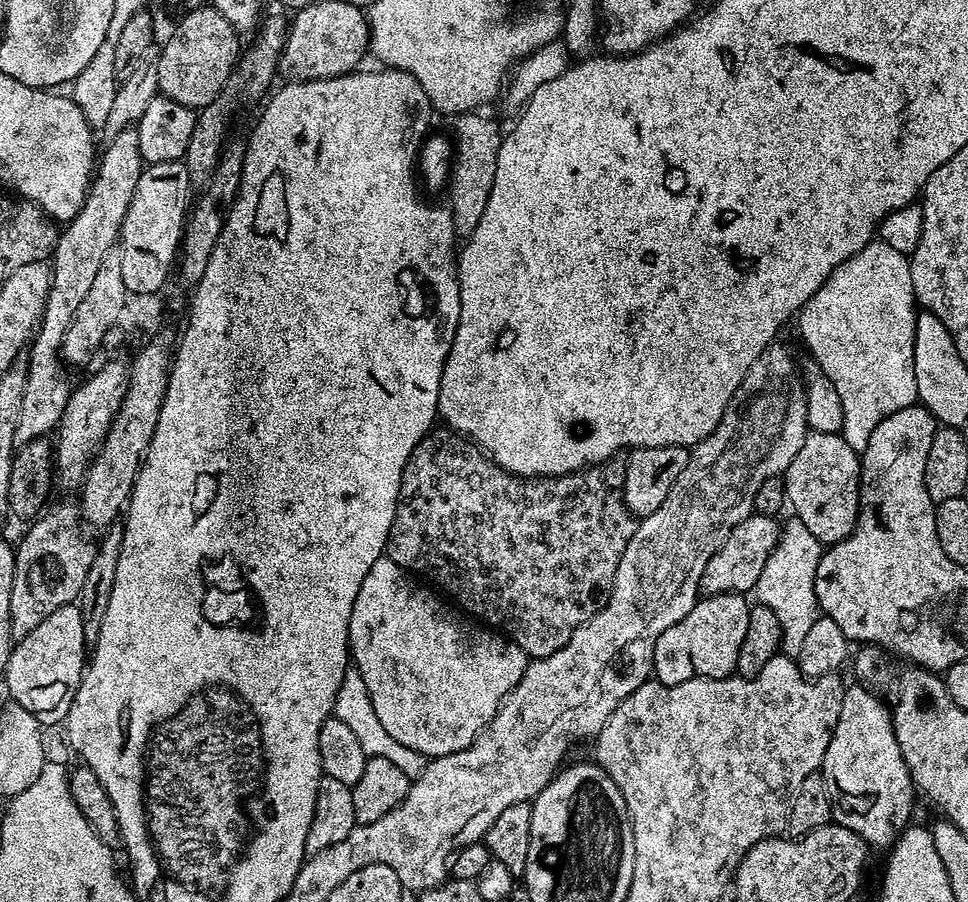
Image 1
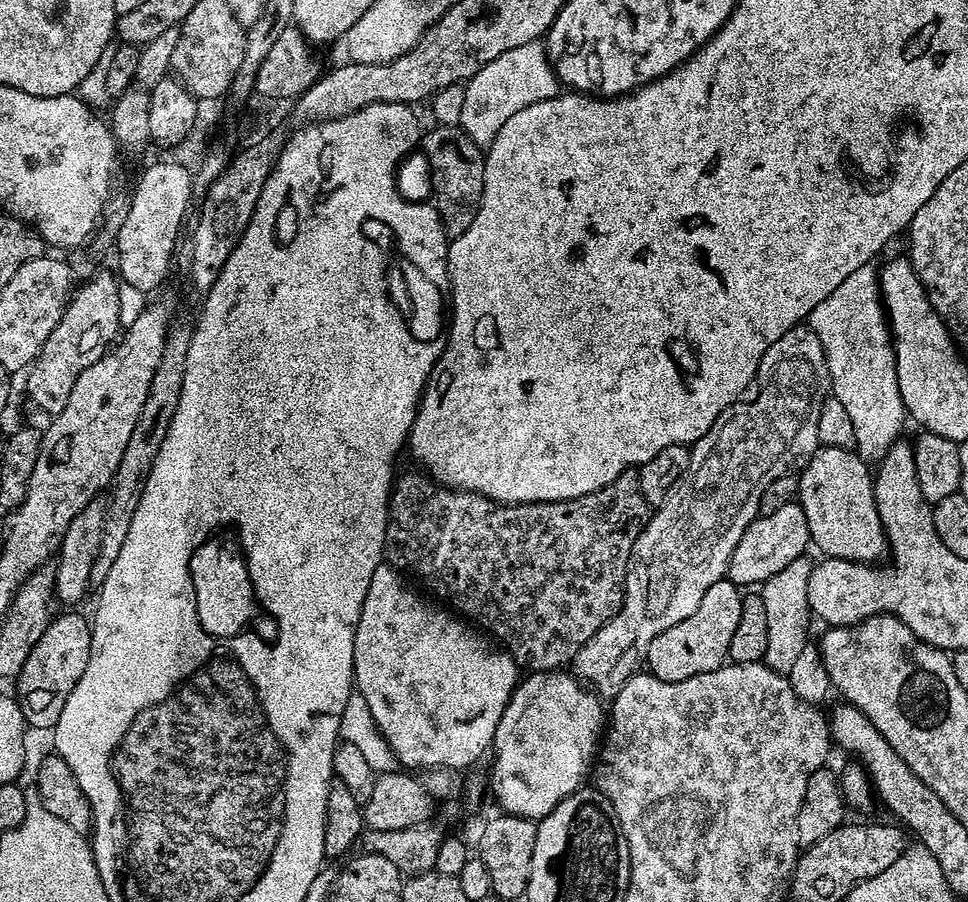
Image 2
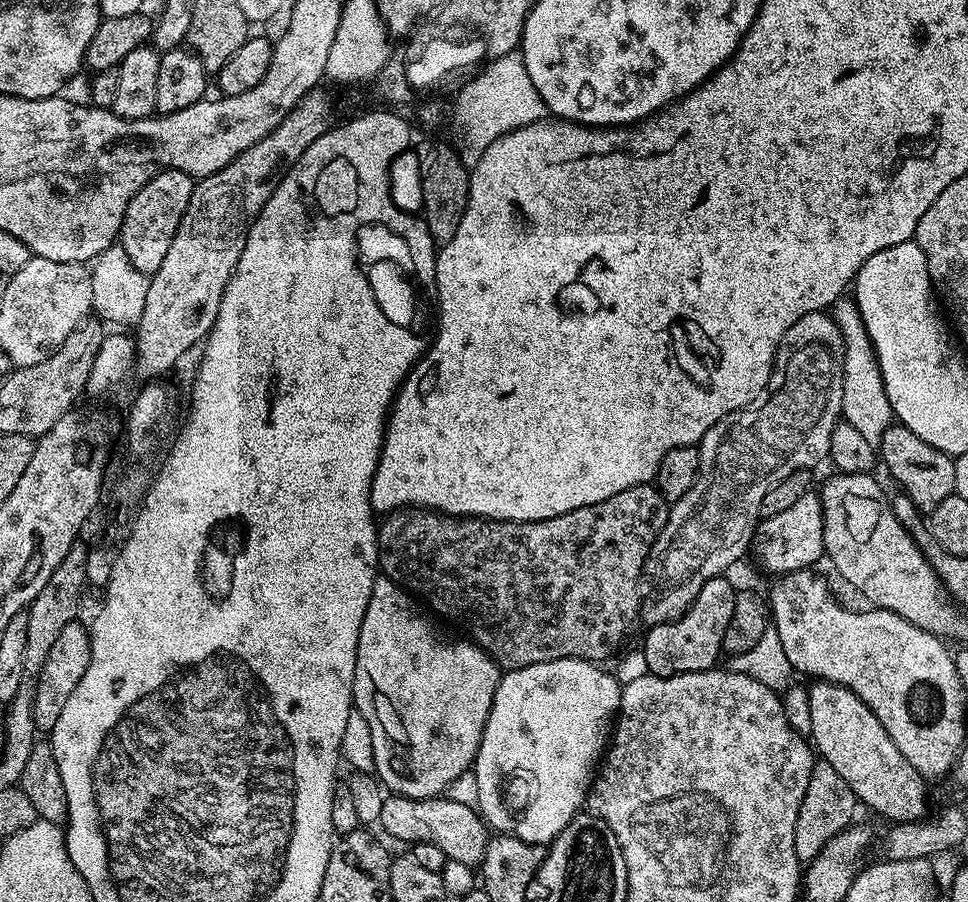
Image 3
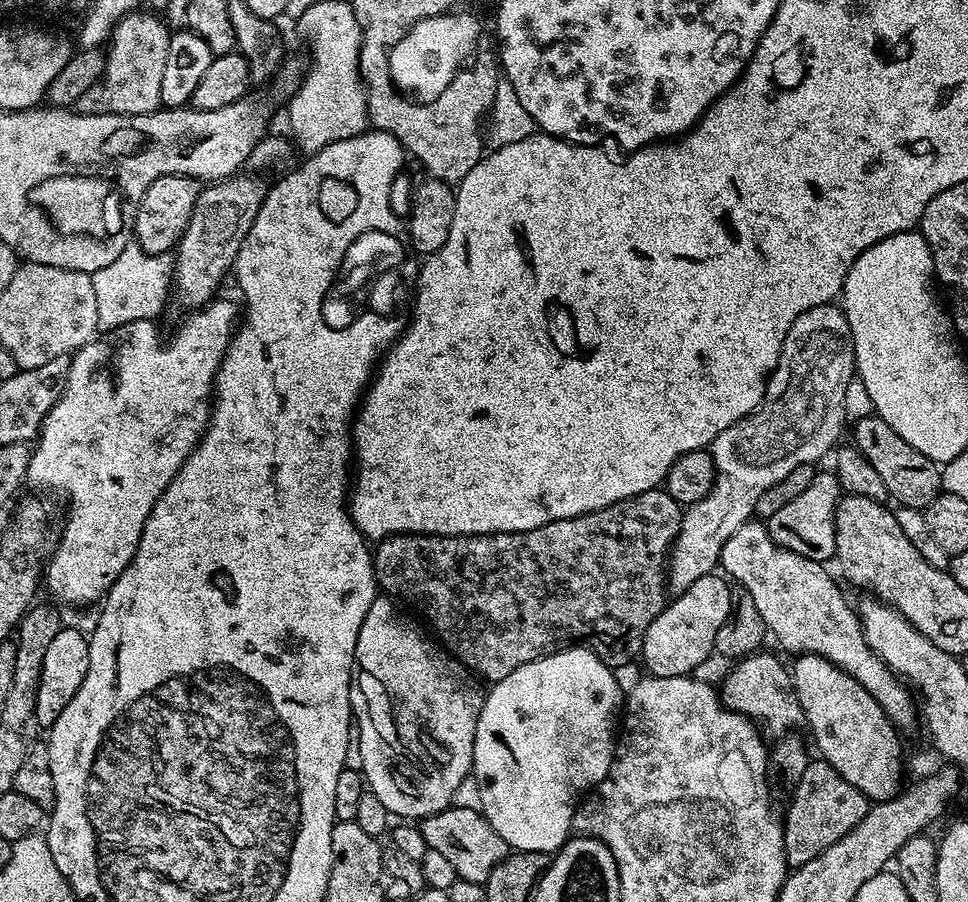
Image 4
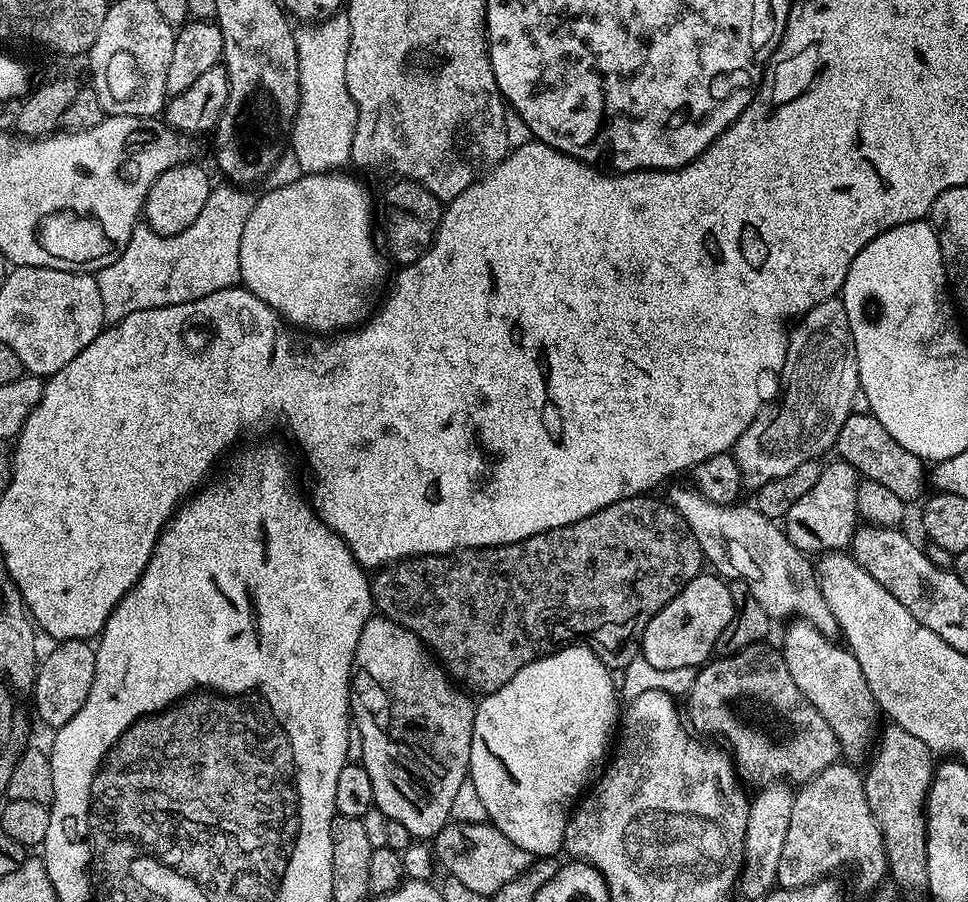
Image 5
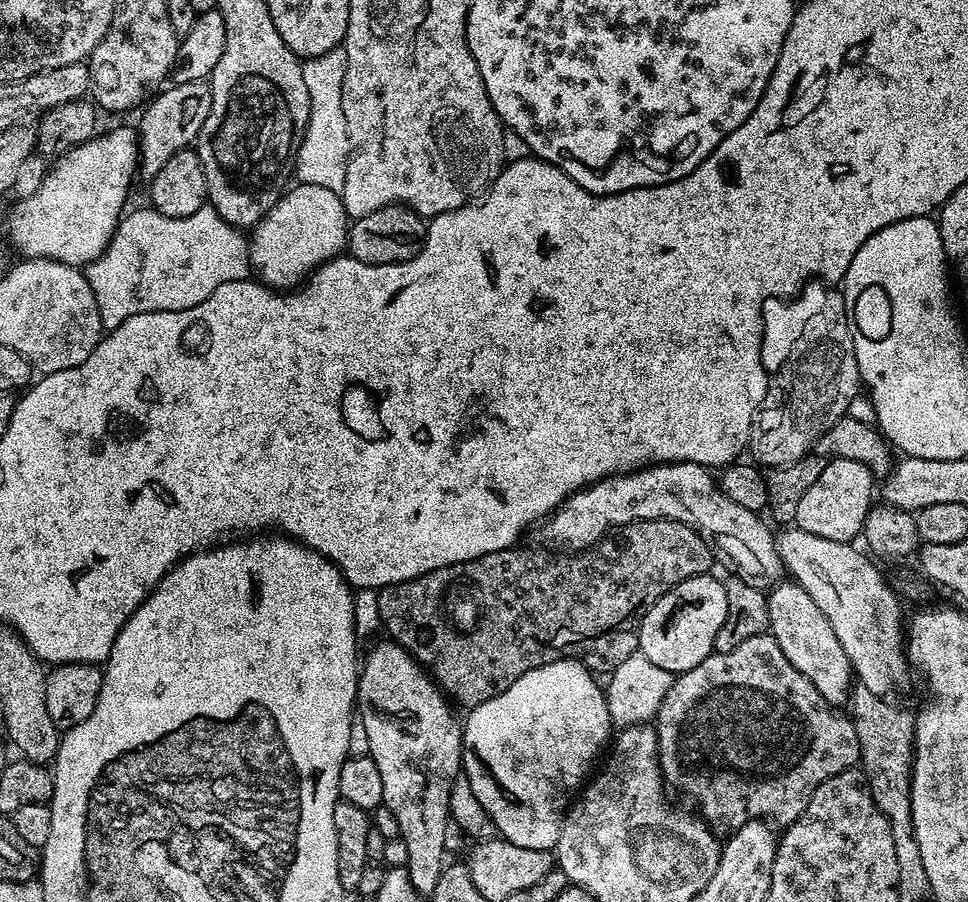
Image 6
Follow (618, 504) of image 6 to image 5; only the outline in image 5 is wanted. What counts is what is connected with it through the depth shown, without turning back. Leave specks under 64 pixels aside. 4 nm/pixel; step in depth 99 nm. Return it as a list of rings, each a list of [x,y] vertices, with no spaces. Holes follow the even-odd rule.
[[[691,486],[672,488],[669,490],[668,496],[667,499],[672,507],[686,522],[689,532],[694,534],[698,546],[704,552],[705,561],[709,565],[713,564],[717,568],[713,569],[721,577],[727,578],[729,581],[744,581],[750,594],[754,594],[754,599],[761,604],[762,610],[766,610],[769,618],[773,621],[784,619],[787,621],[789,618],[805,620],[815,626],[824,636],[829,638],[840,636],[838,622],[834,618],[834,614],[830,614],[830,606],[826,606],[826,598],[822,598],[822,590],[816,581],[816,569],[813,561],[792,545],[790,538],[777,521],[767,520],[756,506],[740,508],[741,506],[736,504],[710,502],[697,488]]]

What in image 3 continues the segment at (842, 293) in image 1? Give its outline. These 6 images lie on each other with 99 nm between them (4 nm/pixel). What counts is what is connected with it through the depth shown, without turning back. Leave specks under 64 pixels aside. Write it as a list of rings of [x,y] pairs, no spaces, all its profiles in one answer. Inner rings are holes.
[[[851,299],[836,301],[830,315],[835,320],[844,339],[844,389],[842,390],[842,416],[854,430],[862,433],[862,438],[874,446],[879,445],[882,434],[894,423],[890,398],[886,398],[886,386],[882,382],[880,367],[876,361],[876,352],[872,349],[866,326],[860,317],[855,303]]]

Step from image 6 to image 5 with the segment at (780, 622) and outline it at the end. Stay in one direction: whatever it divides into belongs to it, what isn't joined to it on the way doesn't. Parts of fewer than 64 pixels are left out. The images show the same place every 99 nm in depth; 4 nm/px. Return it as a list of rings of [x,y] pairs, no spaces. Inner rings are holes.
[[[793,619],[788,626],[782,651],[786,670],[790,670],[790,678],[794,678],[794,686],[798,686],[802,698],[826,718],[845,757],[860,756],[864,751],[865,755],[873,747],[878,732],[878,709],[874,694],[870,694],[870,686],[866,686],[866,674],[862,674],[862,666],[858,666],[858,658],[854,658],[843,643],[824,636],[810,622]]]

